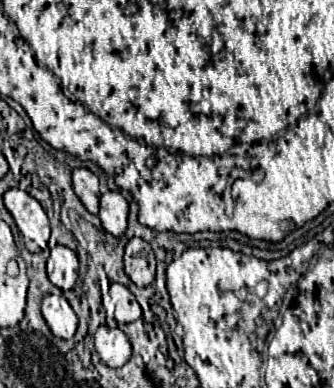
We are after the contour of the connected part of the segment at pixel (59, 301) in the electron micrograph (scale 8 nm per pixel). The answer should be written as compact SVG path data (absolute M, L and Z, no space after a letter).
M46 296L42 302L42 316L50 330L54 332L54 336L64 340L74 336L78 318L64 296Z

